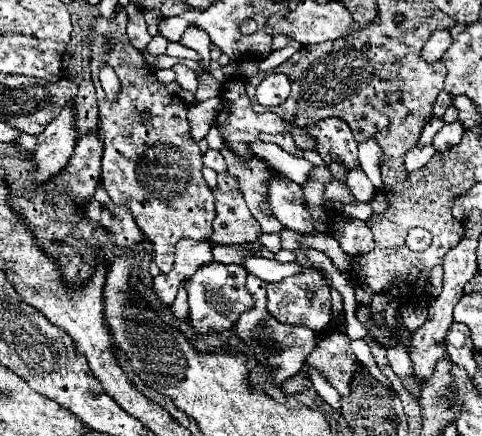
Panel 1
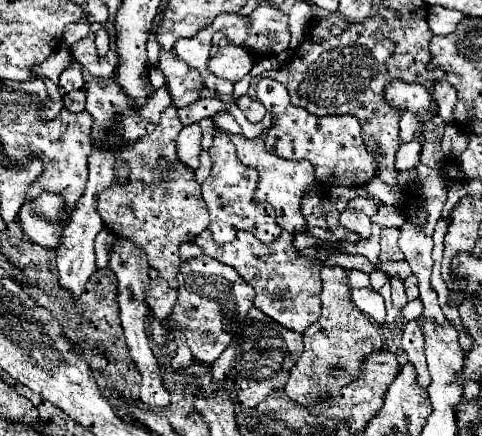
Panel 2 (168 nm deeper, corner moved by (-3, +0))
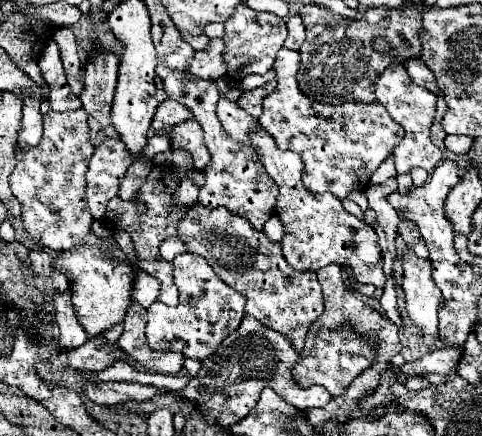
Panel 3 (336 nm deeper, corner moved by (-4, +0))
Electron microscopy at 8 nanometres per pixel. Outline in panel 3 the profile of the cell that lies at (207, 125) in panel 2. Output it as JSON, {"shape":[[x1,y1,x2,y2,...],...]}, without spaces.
{"shape":[[188,119,176,127,170,129,170,149,184,149,192,155,194,161,194,169,202,171,206,167,206,163,210,161,210,153,204,145,204,137,202,137,202,127,198,125,198,121]]}

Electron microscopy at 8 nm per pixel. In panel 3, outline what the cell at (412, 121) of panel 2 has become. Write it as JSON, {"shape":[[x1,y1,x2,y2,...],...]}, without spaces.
{"shape":[[280,49,274,61,278,87,264,99,260,125,276,139,280,149,298,153,304,161,302,183,310,193,330,191,344,199,350,191,364,191,370,185,372,171,392,153,404,137,404,129,388,115,380,103,344,103,326,105,310,101,296,83,300,67,298,51]]}

